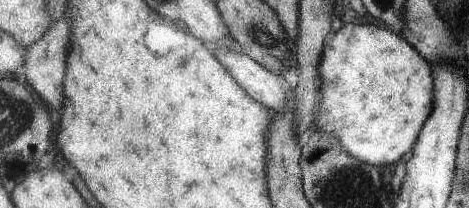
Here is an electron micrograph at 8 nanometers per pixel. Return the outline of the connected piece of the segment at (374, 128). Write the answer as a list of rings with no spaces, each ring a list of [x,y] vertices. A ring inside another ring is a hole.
[[[345,24],[338,32],[333,32],[325,42],[326,46],[319,62],[318,79],[321,81],[319,92],[319,117],[317,129],[322,128],[338,135],[346,145],[346,148],[354,154],[355,157],[368,161],[373,165],[391,165],[399,161],[407,151],[414,149],[417,138],[424,128],[425,122],[432,116],[434,101],[436,100],[436,72],[431,67],[431,63],[425,59],[425,56],[408,40],[403,38],[399,31],[391,27],[379,27],[374,24],[357,25]]]

